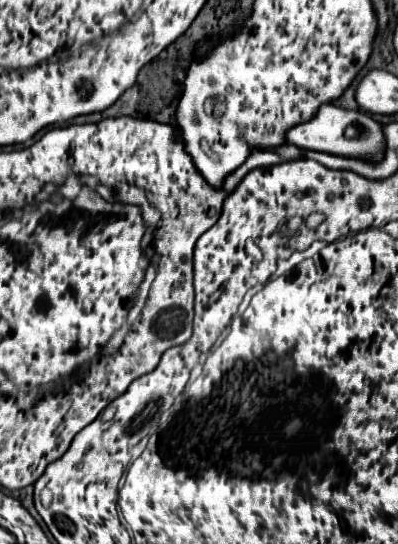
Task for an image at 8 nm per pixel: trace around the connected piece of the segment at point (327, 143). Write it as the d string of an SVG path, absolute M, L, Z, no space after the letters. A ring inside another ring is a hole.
M322 104L314 118L286 132L286 142L298 148L322 150L328 154L374 154L374 158L378 158L378 154L382 154L382 126L366 112Z

